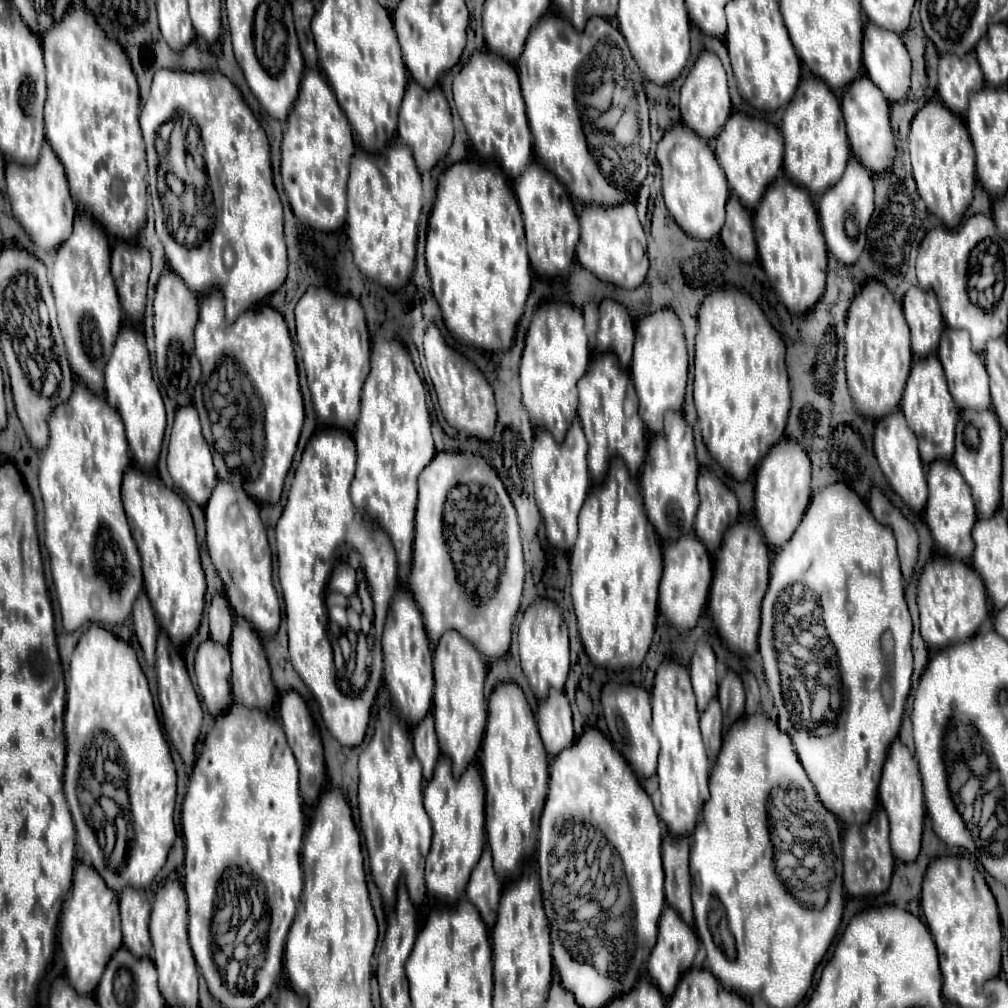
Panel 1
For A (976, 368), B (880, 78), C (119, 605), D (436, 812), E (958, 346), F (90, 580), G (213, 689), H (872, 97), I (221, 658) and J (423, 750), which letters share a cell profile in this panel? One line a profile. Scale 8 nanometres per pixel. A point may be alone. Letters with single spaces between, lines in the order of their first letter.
A E
B
C F
D
G I
H
J

